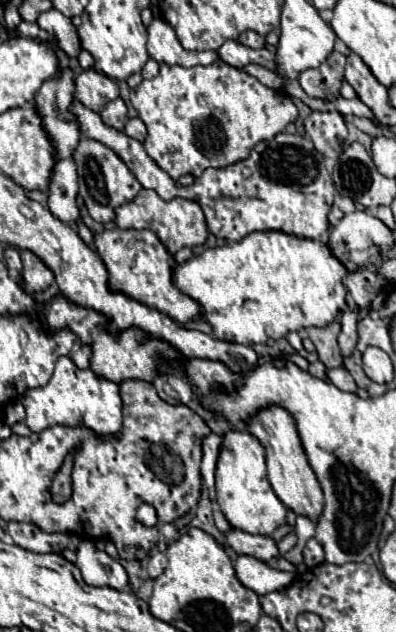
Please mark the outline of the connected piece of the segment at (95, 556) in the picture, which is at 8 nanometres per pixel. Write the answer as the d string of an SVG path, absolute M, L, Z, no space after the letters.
M83 539L77 549L77 567L83 573L87 585L127 589L127 573L119 561L99 551L91 539Z

